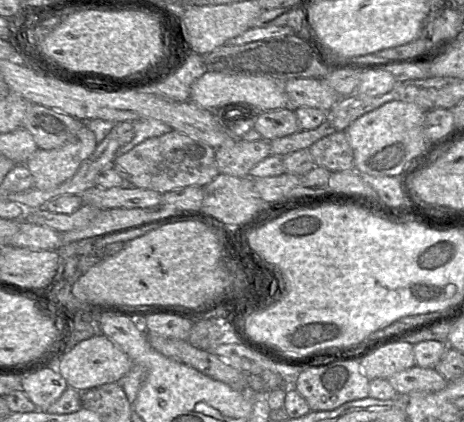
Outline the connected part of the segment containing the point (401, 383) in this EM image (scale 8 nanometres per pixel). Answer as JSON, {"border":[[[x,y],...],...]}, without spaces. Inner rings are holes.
{"border":[[[417,365],[397,372],[387,379],[398,394],[443,390],[448,381],[435,369],[421,368]]]}

